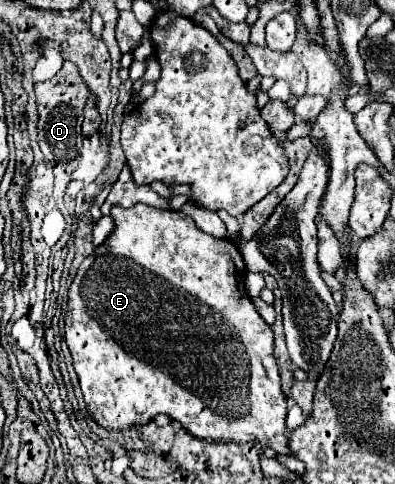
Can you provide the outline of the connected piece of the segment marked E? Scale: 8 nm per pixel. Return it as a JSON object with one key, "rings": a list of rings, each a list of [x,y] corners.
{"rings":[[[134,205],[132,209],[114,207],[110,211],[114,219],[114,231],[110,237],[94,249],[90,257],[78,267],[78,273],[68,291],[68,309],[66,309],[66,343],[72,355],[72,365],[80,379],[80,389],[84,393],[88,415],[108,431],[124,431],[130,427],[142,427],[142,423],[150,423],[154,415],[166,413],[172,421],[180,423],[190,435],[198,439],[214,439],[214,441],[232,441],[232,443],[260,443],[262,447],[270,447],[280,455],[288,455],[288,439],[284,437],[284,419],[286,419],[286,397],[280,389],[280,373],[272,355],[272,329],[258,315],[252,299],[244,289],[244,261],[234,241],[216,239],[212,235],[202,233],[194,221],[180,211],[154,209],[150,205]]]}

